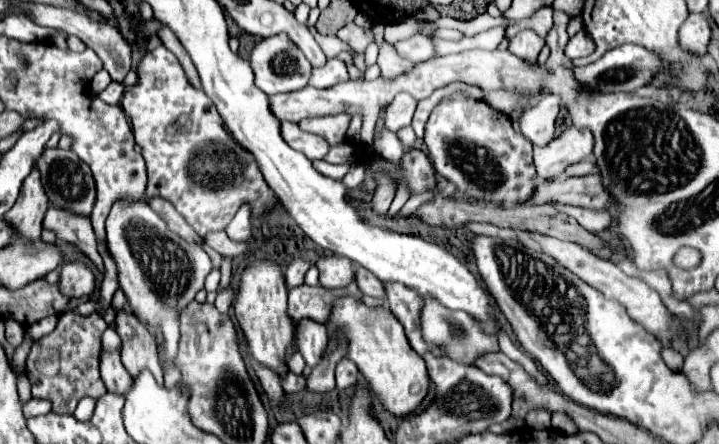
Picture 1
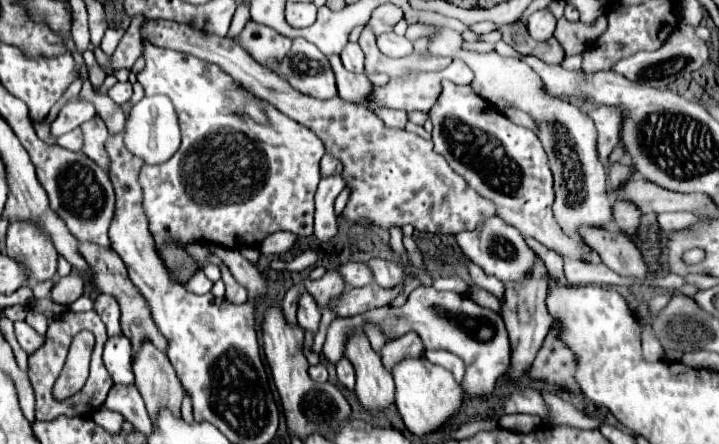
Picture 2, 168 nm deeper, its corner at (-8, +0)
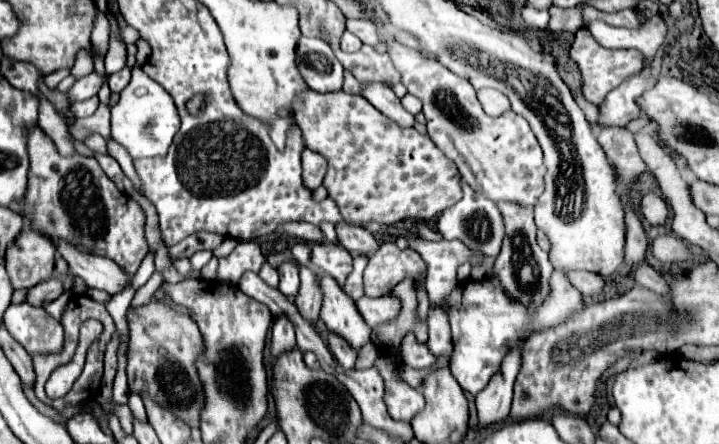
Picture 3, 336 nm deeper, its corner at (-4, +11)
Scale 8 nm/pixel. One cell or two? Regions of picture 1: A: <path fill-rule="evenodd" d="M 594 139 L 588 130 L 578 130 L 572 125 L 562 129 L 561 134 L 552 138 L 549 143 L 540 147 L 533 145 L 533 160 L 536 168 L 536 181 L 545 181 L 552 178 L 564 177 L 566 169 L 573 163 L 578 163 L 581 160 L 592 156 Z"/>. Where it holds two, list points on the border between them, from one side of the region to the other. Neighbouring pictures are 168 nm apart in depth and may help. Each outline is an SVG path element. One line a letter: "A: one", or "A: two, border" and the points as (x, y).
A: one

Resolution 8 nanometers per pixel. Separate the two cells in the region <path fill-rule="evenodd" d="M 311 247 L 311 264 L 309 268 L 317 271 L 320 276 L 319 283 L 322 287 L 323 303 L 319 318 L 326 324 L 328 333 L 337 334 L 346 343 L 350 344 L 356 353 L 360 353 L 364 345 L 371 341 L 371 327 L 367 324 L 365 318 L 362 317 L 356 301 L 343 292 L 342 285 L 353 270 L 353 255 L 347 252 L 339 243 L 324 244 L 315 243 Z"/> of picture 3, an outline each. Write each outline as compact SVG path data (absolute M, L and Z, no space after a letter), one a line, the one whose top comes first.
M315 243L311 247L311 264L309 268L317 273L332 276L342 287L353 270L353 255L339 243Z
M319 273L323 293L319 318L326 324L328 333L337 334L350 344L356 353L371 341L371 327L362 317L356 301L343 292L338 282L326 273Z

